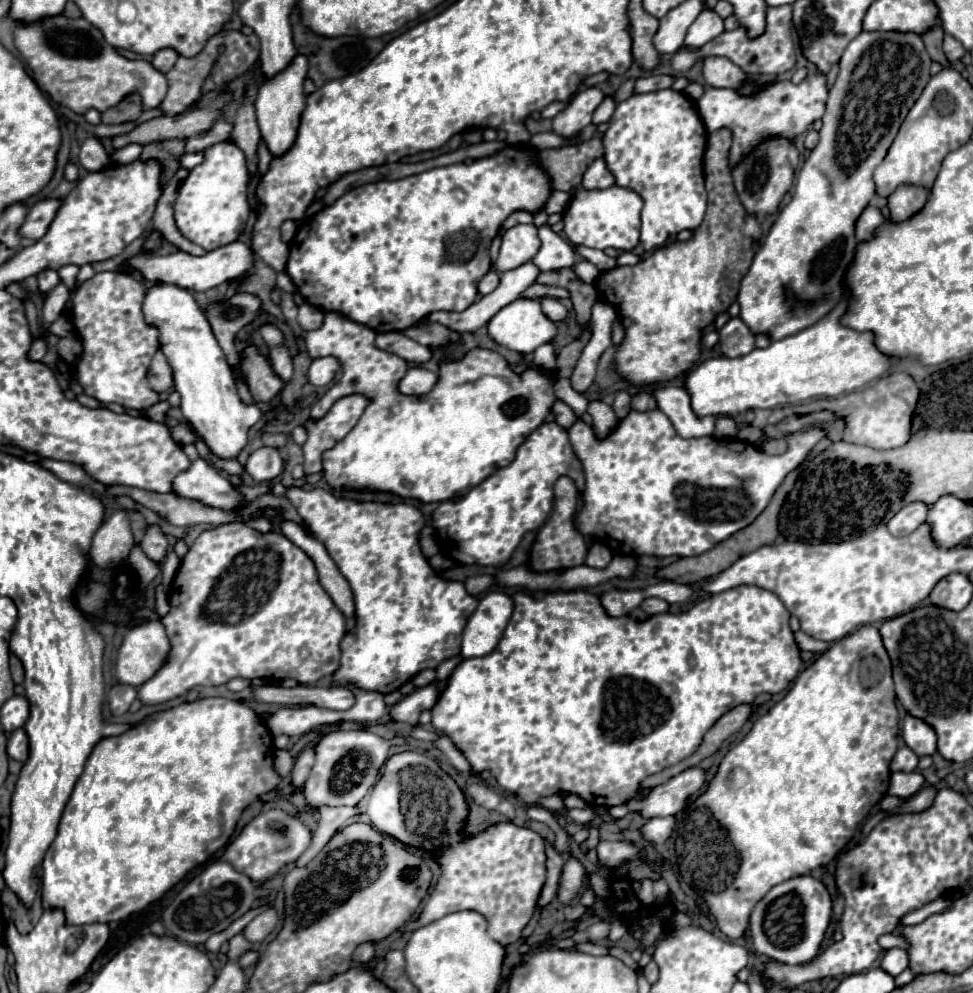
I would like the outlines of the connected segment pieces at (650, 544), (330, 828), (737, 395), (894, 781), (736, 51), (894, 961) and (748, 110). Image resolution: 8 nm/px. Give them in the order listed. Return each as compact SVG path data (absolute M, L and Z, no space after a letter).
M554 376L554 394L566 402L576 416L580 418L570 430L570 444L580 458L584 466L584 492L582 492L582 510L576 516L576 530L582 536L588 536L592 540L598 540L606 546L610 546L616 554L628 554L628 556L680 556L692 557L704 554L706 550L714 548L718 542L726 540L734 532L746 528L752 524L770 498L774 496L776 488L782 484L782 480L802 464L806 454L814 448L820 438L826 438L826 430L818 426L816 422L830 424L836 422L838 416L830 410L822 412L810 412L810 414L794 414L784 418L776 424L776 428L784 434L784 440L788 442L788 448L780 456L768 456L762 450L754 448L748 442L740 440L718 440L712 436L706 438L680 438L668 420L668 416L662 410L652 412L630 412L616 430L606 436L604 440L596 438L592 428L582 420L584 412L584 396L578 394L568 378Z
M318 806L316 810L318 810L318 816L320 816L320 822L318 822L318 828L316 828L316 834L314 834L314 842L296 860L296 866L306 866L328 844L328 840L338 832L338 828L348 824L354 816L354 808L348 808L348 806L342 806L342 808Z
M848 296L804 332L770 342L768 348L756 348L746 356L720 356L698 364L686 378L694 412L698 416L734 416L748 408L776 408L818 396L832 398L858 390L886 374L896 360L876 348L872 332L846 328L840 322L846 310Z
M894 772L890 778L888 794L908 798L916 794L924 785L926 780L920 772Z
M790 6L768 8L766 32L760 38L750 40L746 36L744 28L736 28L732 32L722 32L718 38L710 40L702 48L676 52L670 60L670 64L676 72L682 74L688 68L692 68L698 60L704 60L704 58L710 58L710 56L724 56L724 58L732 60L736 66L740 66L746 74L782 74L782 72L794 68L794 64L796 64L796 52L794 52L792 38L790 38L790 26L792 26L792 8Z
M890 948L884 952L880 968L884 972L888 972L890 976L898 976L900 972L904 972L908 968L908 954L902 948Z
M816 72L806 76L798 86L790 86L788 82L772 82L766 88L758 88L752 94L742 94L728 88L706 88L706 94L698 100L698 112L704 112L704 124L708 130L730 128L734 134L734 144L730 150L730 168L734 168L746 154L750 154L758 144L768 138L780 136L786 140L794 140L806 128L822 118L828 100L826 76Z

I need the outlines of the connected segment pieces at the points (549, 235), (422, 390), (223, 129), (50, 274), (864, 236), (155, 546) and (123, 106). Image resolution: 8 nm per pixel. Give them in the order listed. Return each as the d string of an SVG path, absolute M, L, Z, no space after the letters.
M540 226L538 234L542 240L542 246L538 254L532 258L532 262L540 270L560 270L576 262L574 246L568 244L564 238L560 238L556 232L552 232L550 226Z
M412 366L412 368L408 368L406 376L400 380L400 392L424 396L434 388L436 382L438 382L438 374L426 370L422 366Z
M218 120L214 122L214 126L198 136L192 136L190 140L186 140L186 152L196 152L196 150L206 150L218 142L226 142L230 140L232 134L232 126L234 122L226 122L226 120Z
M44 270L38 274L38 284L40 284L40 290L46 294L52 288L56 288L56 284L60 284L60 276L56 270Z
M868 206L868 208L862 212L862 216L858 218L858 222L856 222L856 238L858 238L858 242L868 242L868 240L872 240L876 228L882 226L882 224L884 224L884 216L880 214L880 210Z
M150 524L146 528L146 534L144 534L140 546L142 546L142 550L146 552L146 556L150 560L156 560L160 564L164 560L164 556L166 556L168 540L166 540L166 534L160 530L158 524Z
M138 94L126 96L120 104L108 108L102 114L104 124L122 124L122 122L134 122L142 114L142 98Z

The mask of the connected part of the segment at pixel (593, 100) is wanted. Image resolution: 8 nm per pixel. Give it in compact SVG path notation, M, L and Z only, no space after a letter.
M584 88L580 90L570 102L568 108L562 110L554 118L554 134L562 138L572 138L576 136L584 126L590 124L592 112L598 108L600 100L604 100L602 90L598 88Z

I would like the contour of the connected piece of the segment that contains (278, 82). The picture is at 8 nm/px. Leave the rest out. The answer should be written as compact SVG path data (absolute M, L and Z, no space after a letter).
M296 54L292 62L278 74L264 78L258 98L256 98L256 116L258 116L258 126L262 132L264 142L268 144L268 150L272 156L282 156L296 140L298 124L300 124L300 114L304 110L304 90L302 82L308 72L308 58L304 54Z

